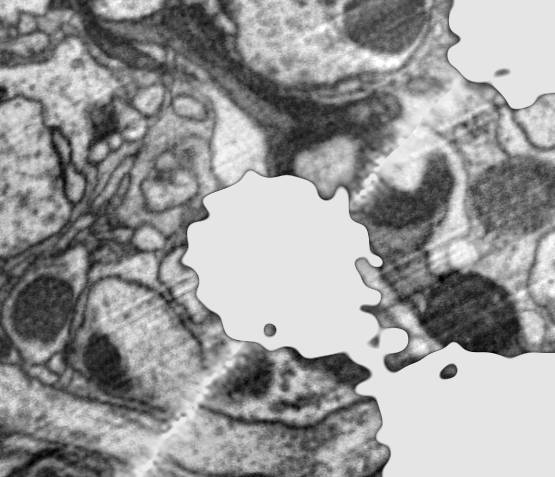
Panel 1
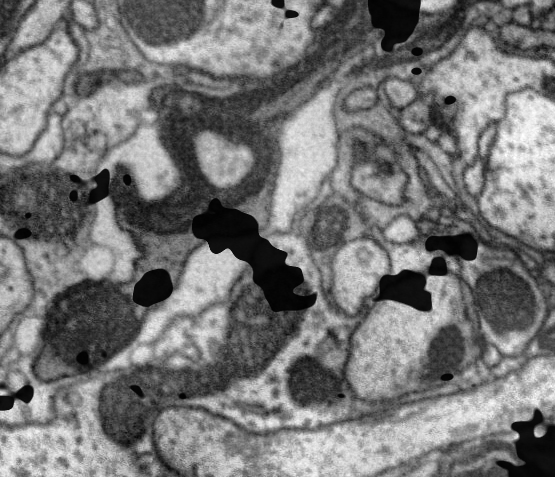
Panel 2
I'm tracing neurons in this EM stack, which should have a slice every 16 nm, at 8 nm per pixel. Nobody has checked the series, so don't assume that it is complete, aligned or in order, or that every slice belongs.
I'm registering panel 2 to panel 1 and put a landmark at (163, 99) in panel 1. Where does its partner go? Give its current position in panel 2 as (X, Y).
(385, 92)

